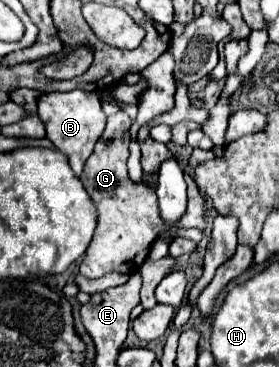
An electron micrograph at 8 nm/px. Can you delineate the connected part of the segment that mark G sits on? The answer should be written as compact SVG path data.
M124 111L110 115L102 137L98 139L92 155L84 163L82 185L88 191L98 213L98 225L94 237L80 263L80 273L84 277L94 279L112 271L128 273L128 275L138 271L138 267L144 263L144 259L150 253L152 241L164 229L164 223L158 215L154 189L150 189L146 183L134 185L126 173L130 125L132 121Z

